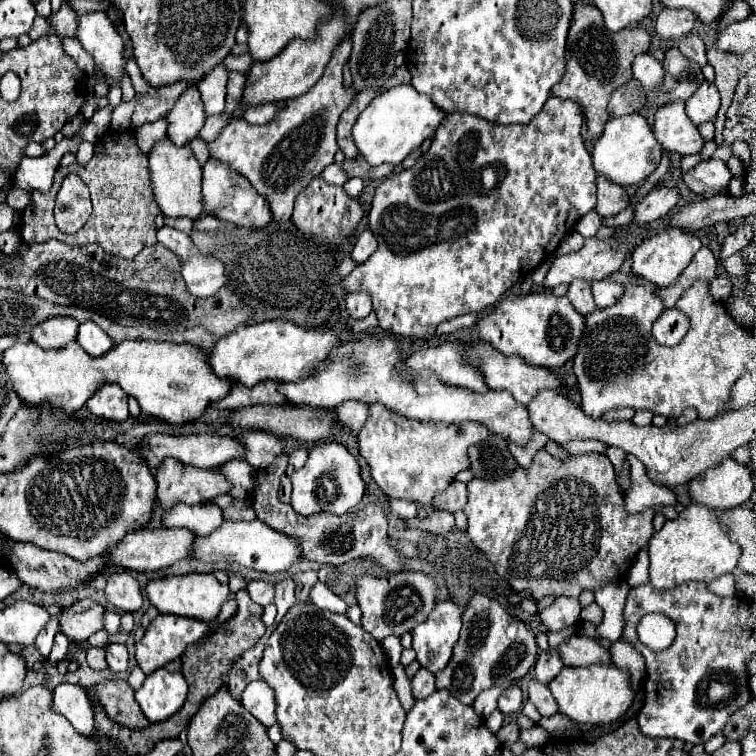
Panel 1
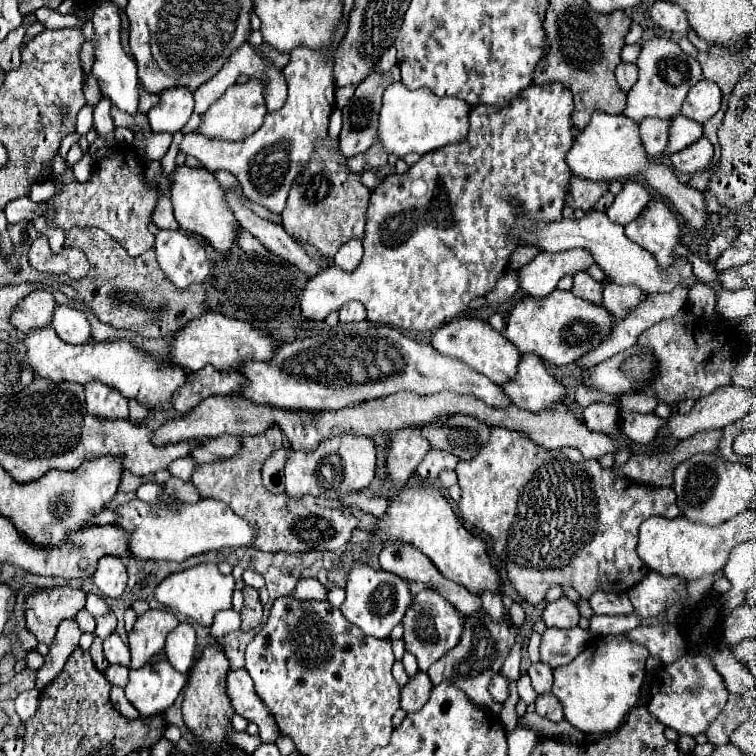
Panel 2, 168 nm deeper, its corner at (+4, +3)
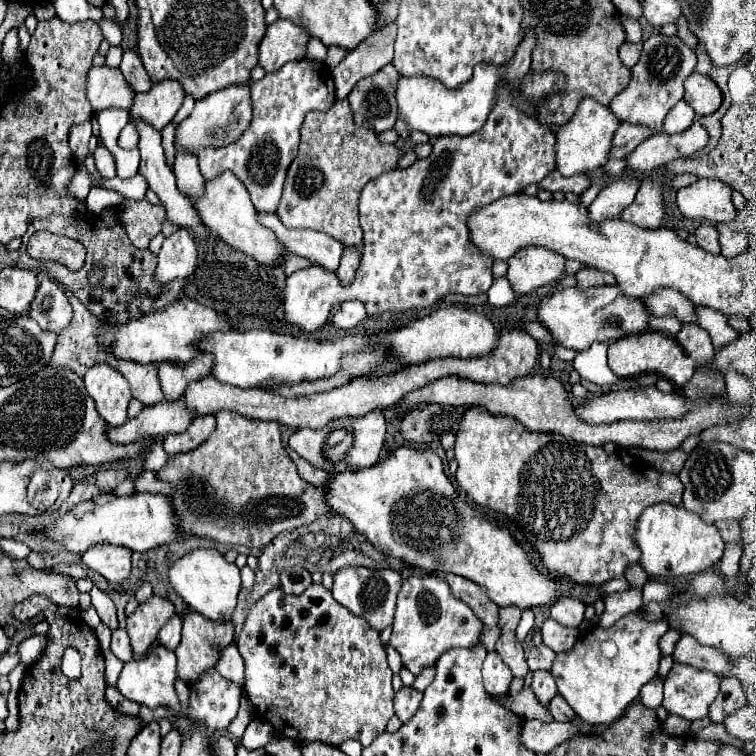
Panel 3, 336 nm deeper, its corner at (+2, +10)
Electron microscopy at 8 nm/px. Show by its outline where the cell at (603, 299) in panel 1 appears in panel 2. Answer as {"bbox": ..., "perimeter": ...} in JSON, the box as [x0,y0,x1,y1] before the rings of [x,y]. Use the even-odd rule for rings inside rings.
{"bbox":[602,279,644,321],"perimeter":[[[612,279],[604,281],[602,307],[610,311],[610,315],[614,315],[618,321],[624,319],[628,311],[634,309],[642,297],[644,293],[634,285],[620,285],[620,283],[614,283]]]}

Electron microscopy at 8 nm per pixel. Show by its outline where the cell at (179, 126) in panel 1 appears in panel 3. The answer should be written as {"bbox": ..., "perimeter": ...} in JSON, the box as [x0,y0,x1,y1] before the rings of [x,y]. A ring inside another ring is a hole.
{"bbox":[128,80,182,130],"perimeter":[[[162,80],[156,82],[148,92],[136,94],[128,114],[134,120],[144,120],[156,130],[162,130],[172,120],[172,114],[178,112],[182,100],[182,86],[176,80]]]}

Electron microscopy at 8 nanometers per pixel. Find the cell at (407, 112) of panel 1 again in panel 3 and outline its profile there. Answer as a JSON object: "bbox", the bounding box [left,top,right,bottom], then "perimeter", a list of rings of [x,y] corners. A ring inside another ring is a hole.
{"bbox":[396,64,502,136],"perimeter":[[[476,64],[468,82],[458,88],[448,88],[442,82],[428,76],[400,78],[396,100],[400,114],[412,130],[422,130],[428,136],[466,136],[480,130],[496,102],[496,90],[502,82],[502,70],[494,64]]]}

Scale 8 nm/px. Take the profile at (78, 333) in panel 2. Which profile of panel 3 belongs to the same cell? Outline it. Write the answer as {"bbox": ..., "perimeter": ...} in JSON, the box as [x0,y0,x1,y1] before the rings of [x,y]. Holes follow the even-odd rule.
{"bbox":[28,278,72,332],"perimeter":[[[42,278],[36,290],[36,296],[30,304],[28,316],[40,324],[44,330],[60,332],[70,324],[72,318],[72,306],[64,294],[64,290],[58,286],[58,282]]]}

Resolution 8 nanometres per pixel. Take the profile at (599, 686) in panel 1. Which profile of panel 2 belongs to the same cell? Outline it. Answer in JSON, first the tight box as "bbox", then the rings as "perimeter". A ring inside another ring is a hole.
{"bbox":[552,635,648,733],"perimeter":[[[620,635],[594,639],[572,663],[554,669],[552,693],[564,707],[566,721],[584,733],[610,733],[620,727],[626,713],[636,705],[644,681],[648,651]]]}

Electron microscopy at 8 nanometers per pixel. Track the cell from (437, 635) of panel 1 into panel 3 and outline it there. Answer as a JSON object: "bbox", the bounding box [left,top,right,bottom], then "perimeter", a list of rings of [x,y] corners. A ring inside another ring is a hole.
{"bbox":[390,576,482,676],"perimeter":[[[410,576],[402,582],[402,588],[398,592],[398,606],[396,606],[396,616],[392,624],[392,636],[390,636],[390,646],[400,654],[402,664],[418,676],[424,668],[434,666],[436,660],[448,650],[456,646],[474,646],[480,640],[482,634],[482,620],[472,612],[468,604],[464,604],[460,598],[456,598],[448,586],[448,582],[440,576]]]}

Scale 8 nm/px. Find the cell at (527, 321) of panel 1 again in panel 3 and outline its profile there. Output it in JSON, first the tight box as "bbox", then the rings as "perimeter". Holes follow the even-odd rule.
{"bbox":[538,286,650,350],"perimeter":[[[598,286],[598,288],[564,288],[538,306],[540,322],[552,332],[554,342],[564,344],[574,350],[588,350],[592,342],[614,342],[628,334],[638,334],[648,330],[650,312],[640,298],[630,298],[620,292],[618,286]]]}

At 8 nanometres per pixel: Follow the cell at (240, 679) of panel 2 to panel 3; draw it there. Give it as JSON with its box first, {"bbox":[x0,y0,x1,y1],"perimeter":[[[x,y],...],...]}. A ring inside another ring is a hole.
{"bbox":[216,644,244,684],"perimeter":[[[228,644],[226,648],[222,648],[222,652],[218,656],[218,662],[216,662],[216,670],[224,678],[228,678],[228,680],[232,680],[236,684],[242,684],[242,678],[244,678],[244,660],[242,660],[236,644],[234,646]]]}

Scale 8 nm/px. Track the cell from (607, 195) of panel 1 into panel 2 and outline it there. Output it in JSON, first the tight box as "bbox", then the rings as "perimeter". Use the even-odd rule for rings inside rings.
{"bbox":[568,177,608,211],"perimeter":[[[574,177],[570,181],[570,195],[568,195],[568,205],[572,209],[582,209],[582,211],[590,211],[596,201],[608,193],[608,183],[606,181],[588,181],[588,179],[580,179]]]}

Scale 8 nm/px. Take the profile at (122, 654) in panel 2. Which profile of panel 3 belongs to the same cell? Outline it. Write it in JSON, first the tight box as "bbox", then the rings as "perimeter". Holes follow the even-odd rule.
{"bbox":[110,628,132,662],"perimeter":[[[118,628],[112,632],[112,644],[110,644],[110,650],[114,652],[114,656],[122,662],[128,662],[132,660],[132,648],[130,648],[130,638],[126,634],[124,628]]]}

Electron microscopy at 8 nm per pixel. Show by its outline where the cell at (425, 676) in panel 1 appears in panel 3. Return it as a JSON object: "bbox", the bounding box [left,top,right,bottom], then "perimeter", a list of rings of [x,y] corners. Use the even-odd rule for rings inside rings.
{"bbox":[394,686,422,722],"perimeter":[[[404,686],[400,692],[396,692],[396,698],[394,698],[396,716],[398,716],[402,722],[408,722],[408,720],[416,714],[420,702],[422,702],[422,692],[416,692],[414,688]]]}

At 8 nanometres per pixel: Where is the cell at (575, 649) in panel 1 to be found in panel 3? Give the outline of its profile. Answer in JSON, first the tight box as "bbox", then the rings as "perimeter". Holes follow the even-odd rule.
{"bbox":[540,618,580,652],"perimeter":[[[546,618],[546,622],[542,624],[540,632],[542,632],[544,644],[548,648],[552,648],[554,652],[568,652],[574,646],[574,642],[576,642],[576,638],[580,634],[578,628],[562,626],[556,620],[552,620],[552,618]]]}

